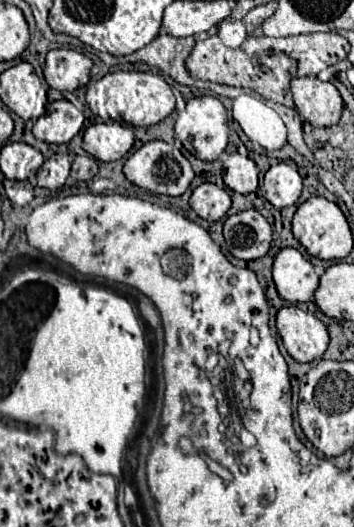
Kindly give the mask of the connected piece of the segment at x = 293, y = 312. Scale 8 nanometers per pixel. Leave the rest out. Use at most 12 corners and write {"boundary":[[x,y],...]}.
{"boundary":[[282,307],[276,327],[298,363],[320,359],[328,331],[310,311]]}

